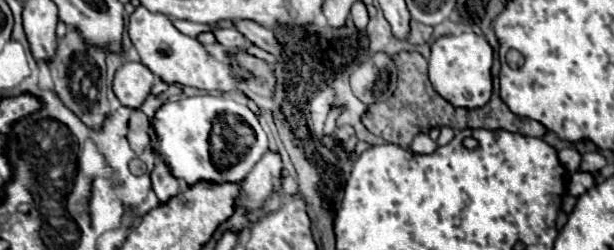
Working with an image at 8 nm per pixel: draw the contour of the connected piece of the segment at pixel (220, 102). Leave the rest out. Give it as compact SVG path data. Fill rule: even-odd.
M199 95L199 97L183 97L179 101L167 101L155 111L151 125L155 129L155 139L157 139L155 153L169 167L171 175L179 181L185 181L189 187L199 181L209 181L209 183L225 183L227 181L227 183L239 185L245 179L245 175L255 167L255 163L259 163L261 157L267 153L267 135L261 129L257 117L251 113L251 109L233 99L219 97L219 95ZM227 111L239 115L245 123L251 125L251 129L255 131L255 143L247 151L247 155L243 159L239 159L237 165L229 168L215 167L209 159L209 131L211 131L213 121Z

